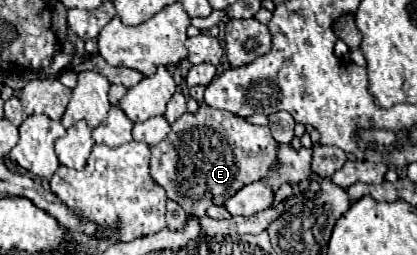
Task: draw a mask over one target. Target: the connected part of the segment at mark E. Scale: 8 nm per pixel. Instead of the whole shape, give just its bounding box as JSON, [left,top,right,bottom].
[151,105,279,217]

